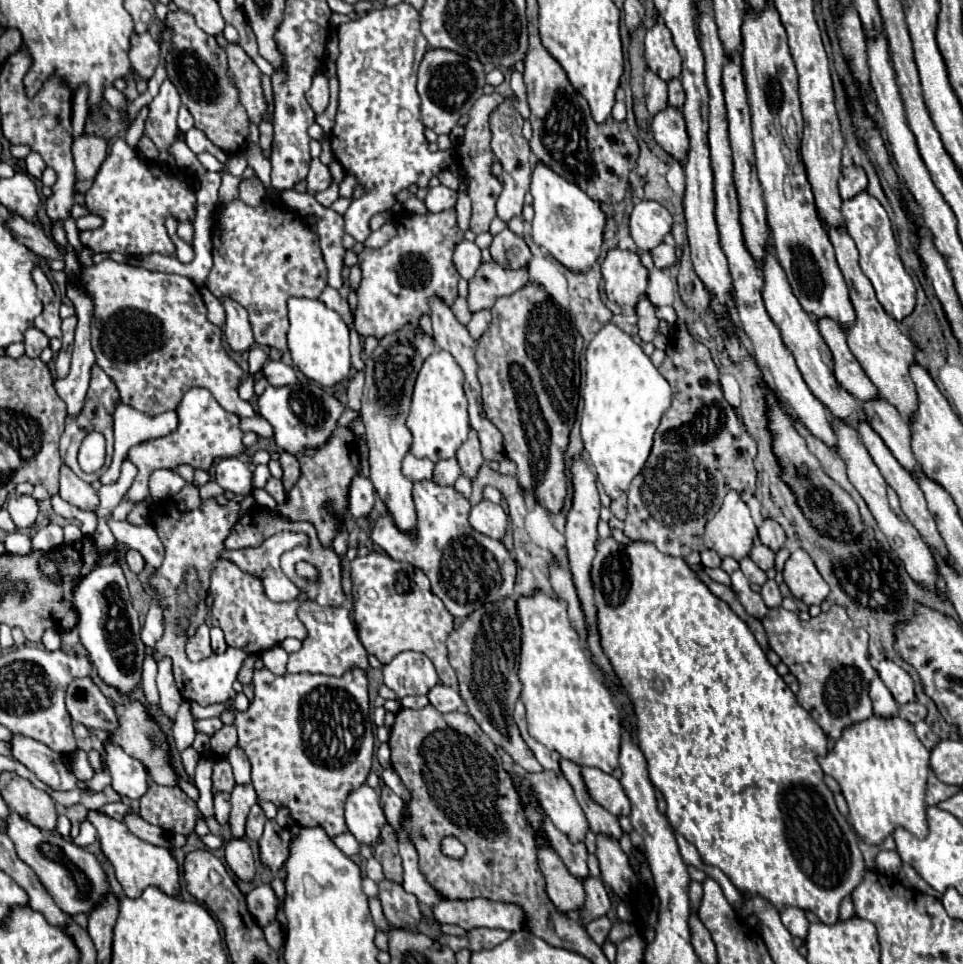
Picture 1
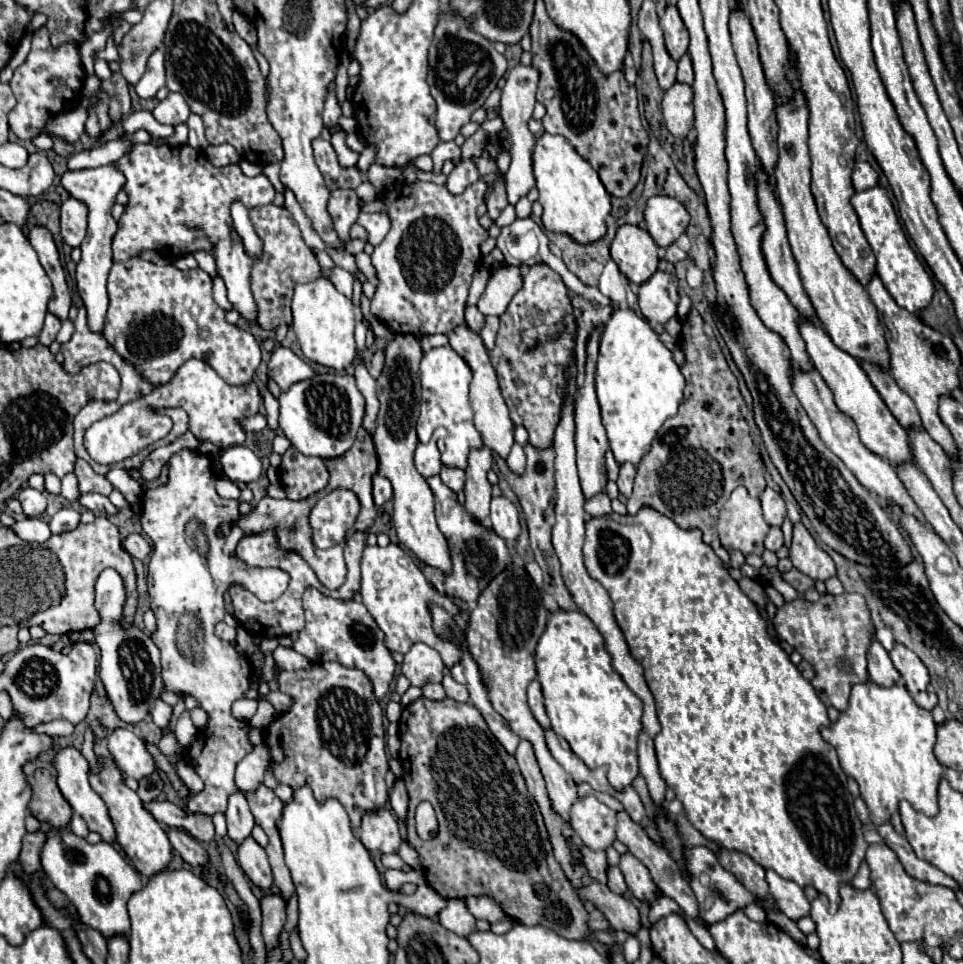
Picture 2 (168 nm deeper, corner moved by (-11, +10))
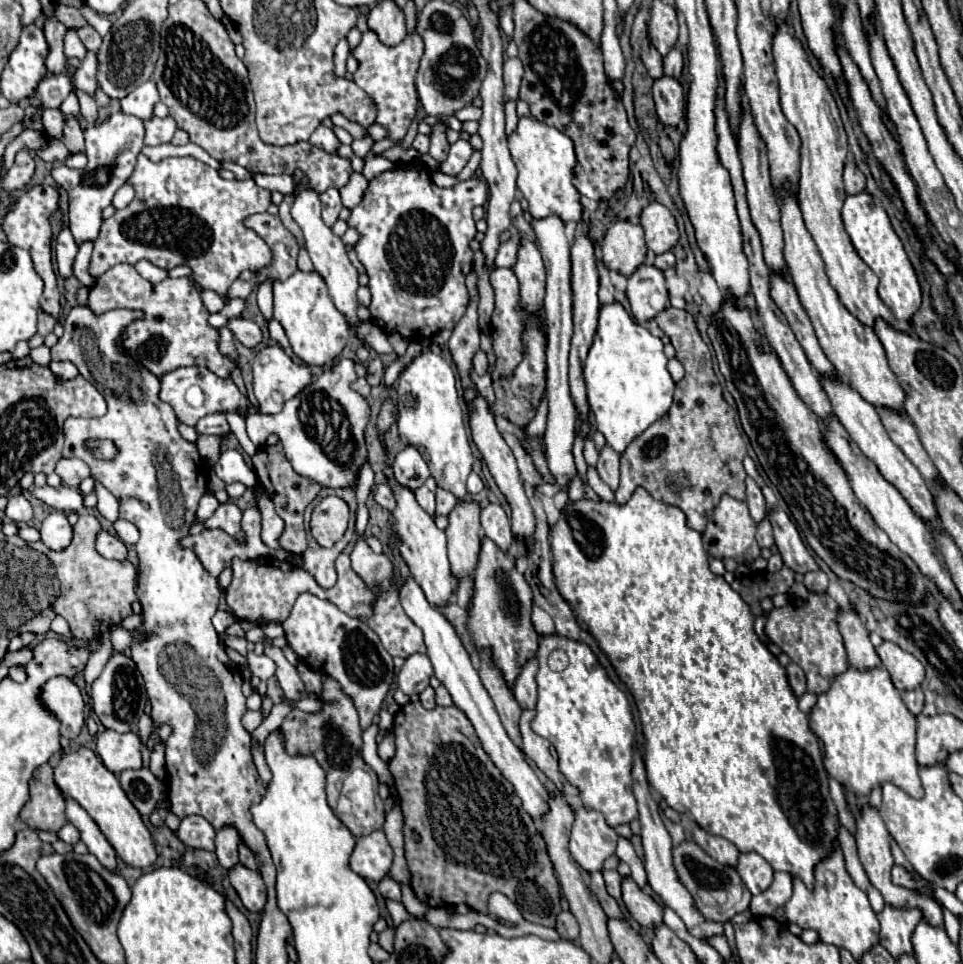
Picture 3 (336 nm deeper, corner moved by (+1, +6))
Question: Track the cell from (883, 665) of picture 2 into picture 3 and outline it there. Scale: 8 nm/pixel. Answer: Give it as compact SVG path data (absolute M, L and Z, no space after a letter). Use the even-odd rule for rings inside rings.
M839 610L837 626L839 626L839 632L845 642L849 664L853 668L867 670L867 668L881 666L881 658L877 656L877 652L869 640L869 632L855 610Z

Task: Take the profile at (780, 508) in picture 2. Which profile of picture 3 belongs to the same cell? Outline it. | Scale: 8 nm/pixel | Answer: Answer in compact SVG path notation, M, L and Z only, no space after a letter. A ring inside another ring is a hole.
M747 476L747 506L749 506L749 512L751 512L751 518L755 522L761 522L765 516L767 516L767 508L765 508L765 498L761 494L761 488L757 486L757 482L753 478Z

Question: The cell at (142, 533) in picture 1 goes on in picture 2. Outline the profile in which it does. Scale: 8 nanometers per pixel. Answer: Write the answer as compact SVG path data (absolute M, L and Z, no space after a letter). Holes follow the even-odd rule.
M83 494L79 498L79 504L87 506L97 516L115 516L117 514L117 508L109 502L107 496L101 496L101 494Z

